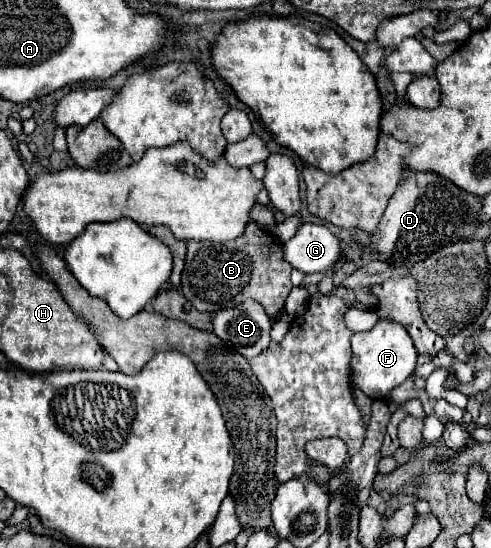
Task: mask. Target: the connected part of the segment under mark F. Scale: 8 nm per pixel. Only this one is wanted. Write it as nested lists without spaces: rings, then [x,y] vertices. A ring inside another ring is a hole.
[[[379,320],[369,332],[357,332],[351,338],[353,358],[351,358],[351,370],[353,370],[353,384],[363,394],[371,398],[385,398],[393,388],[403,384],[407,378],[411,378],[415,364],[417,364],[417,350],[413,346],[411,336],[403,326],[391,320]]]

